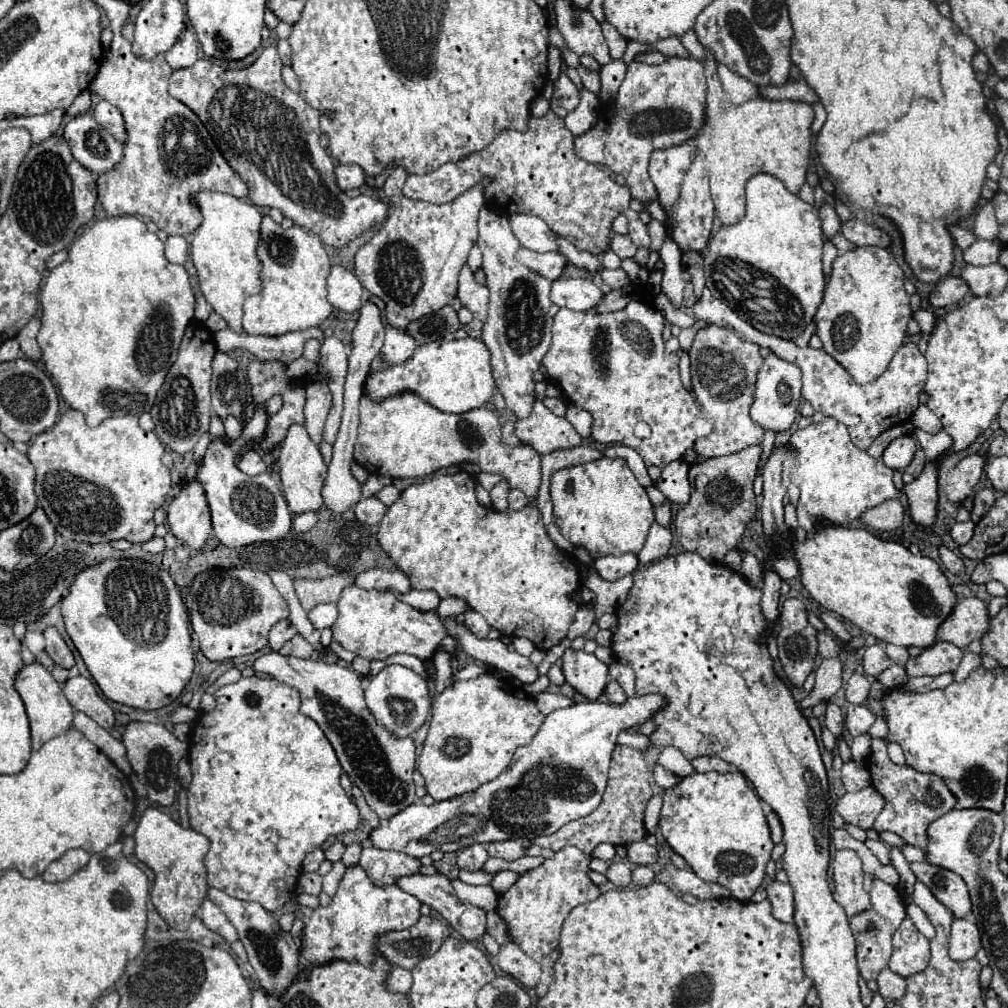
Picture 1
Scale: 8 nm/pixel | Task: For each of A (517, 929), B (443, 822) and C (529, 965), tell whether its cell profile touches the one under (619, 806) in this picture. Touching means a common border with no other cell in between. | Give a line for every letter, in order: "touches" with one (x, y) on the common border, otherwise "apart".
A: touches (576, 848)
B: touches (589, 812)
C: apart

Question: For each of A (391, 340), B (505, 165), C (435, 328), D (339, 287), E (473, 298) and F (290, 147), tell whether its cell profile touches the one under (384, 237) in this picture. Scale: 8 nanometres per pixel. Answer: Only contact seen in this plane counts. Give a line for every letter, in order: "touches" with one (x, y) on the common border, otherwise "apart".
A: touches (396, 327)
B: touches (451, 200)
C: touches (426, 314)
D: touches (360, 283)
E: touches (457, 281)
F: touches (385, 216)

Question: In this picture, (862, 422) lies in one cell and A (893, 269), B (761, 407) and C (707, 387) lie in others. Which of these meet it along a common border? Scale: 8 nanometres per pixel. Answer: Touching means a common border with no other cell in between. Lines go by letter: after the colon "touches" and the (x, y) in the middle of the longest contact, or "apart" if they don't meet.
A: touches (851, 374)
B: touches (798, 368)
C: touches (735, 334)

